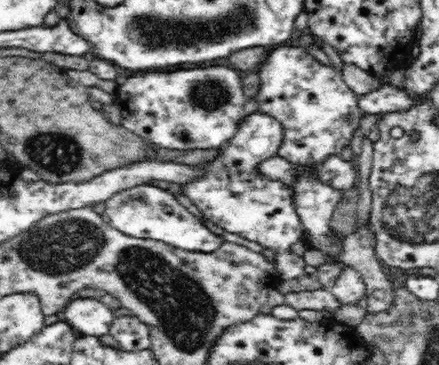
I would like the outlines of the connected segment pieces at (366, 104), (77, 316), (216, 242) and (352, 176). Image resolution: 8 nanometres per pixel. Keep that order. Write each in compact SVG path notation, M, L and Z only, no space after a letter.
M384 85L368 94L357 95L358 107L364 114L388 114L408 110L413 100L408 98L403 89L393 85Z
M79 296L68 302L61 315L73 329L86 337L108 336L110 326L115 322L110 307L99 300Z
M152 185L120 190L120 193L108 198L103 213L110 218L110 226L128 237L161 241L190 253L212 253L224 242L221 236L212 234L202 221L198 222L198 217L190 214L173 193Z
M340 155L327 156L328 160L322 162L322 166L316 172L316 179L322 184L334 187L337 190L351 189L357 185L357 169L351 162L346 162Z

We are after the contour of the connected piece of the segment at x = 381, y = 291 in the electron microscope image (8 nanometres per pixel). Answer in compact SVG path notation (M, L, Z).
M369 221L342 241L342 251L333 259L350 266L365 282L366 313L381 313L392 306L393 284L382 271L376 258L374 246L376 239L370 232Z

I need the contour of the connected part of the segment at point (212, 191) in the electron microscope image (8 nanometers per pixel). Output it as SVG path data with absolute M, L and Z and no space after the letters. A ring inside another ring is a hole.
M258 111L250 114L248 119L240 124L239 132L220 148L220 156L214 161L203 163L195 168L203 170L203 176L188 185L180 185L182 194L186 195L200 211L204 218L223 228L224 232L237 234L238 236L257 242L264 249L271 249L276 254L276 271L284 280L299 278L306 268L306 263L301 256L291 252L291 246L299 241L304 241L304 231L299 214L294 206L294 193L283 183L272 182L264 175L258 173L258 164L264 160L276 156L276 152L285 140L285 128L272 115L262 114Z

